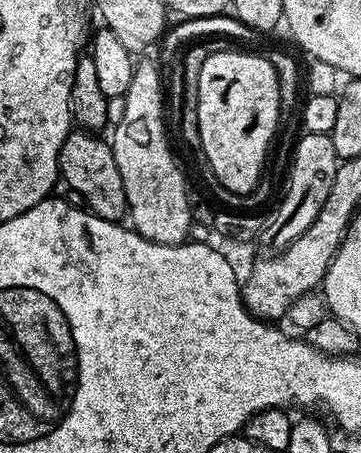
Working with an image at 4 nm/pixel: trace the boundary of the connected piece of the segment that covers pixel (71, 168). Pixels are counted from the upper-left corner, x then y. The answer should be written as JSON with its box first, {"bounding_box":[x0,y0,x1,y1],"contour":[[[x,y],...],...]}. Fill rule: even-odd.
{"bounding_box":[60,129,128,222],"contour":[[[73,129],[62,144],[60,178],[68,190],[78,192],[85,207],[102,220],[120,222],[125,217],[128,201],[126,188],[122,188],[122,172],[118,172],[114,152],[105,139],[103,142],[95,133]]]}

